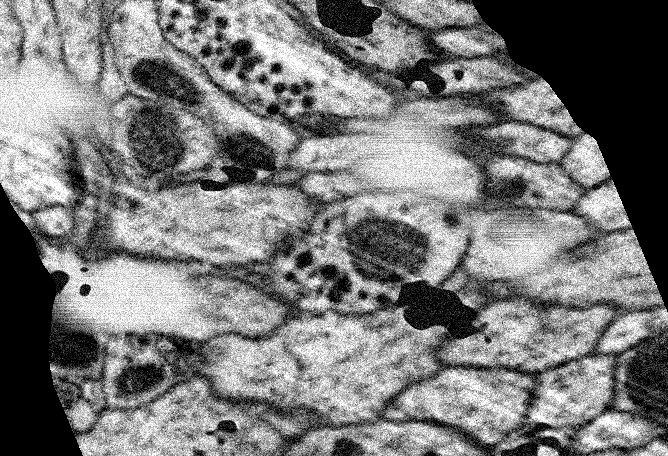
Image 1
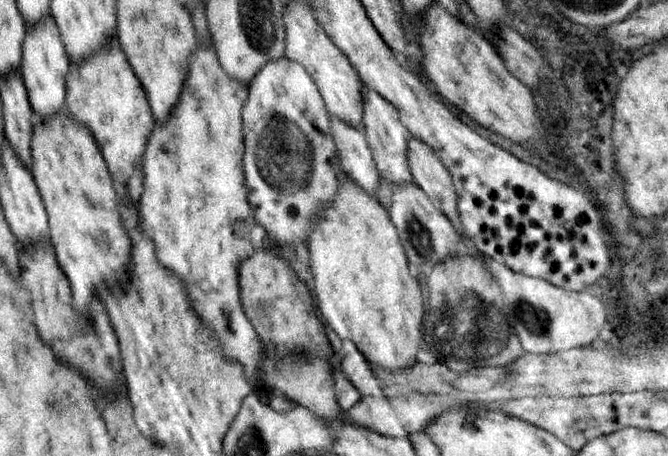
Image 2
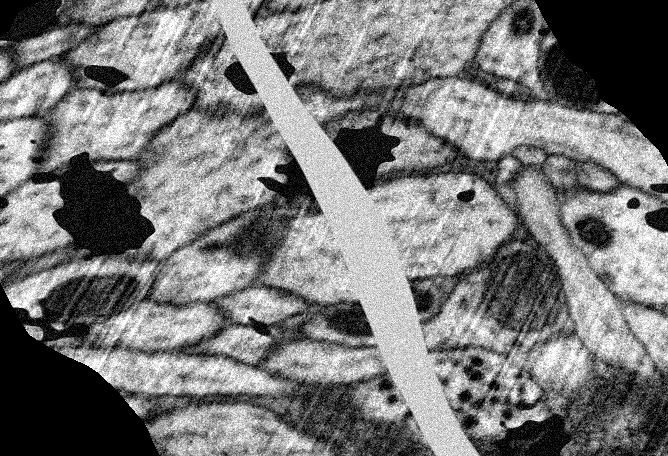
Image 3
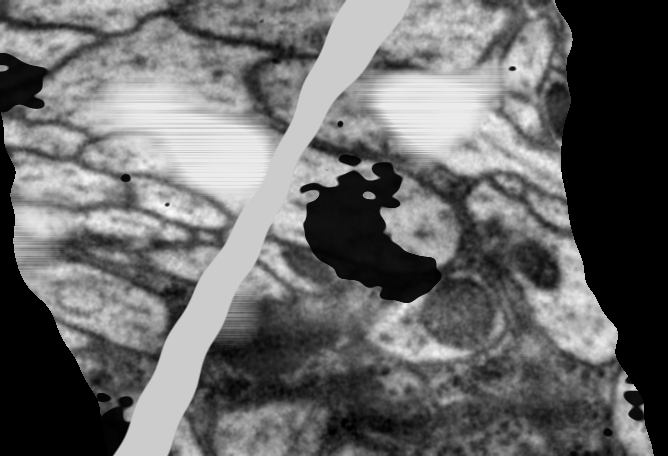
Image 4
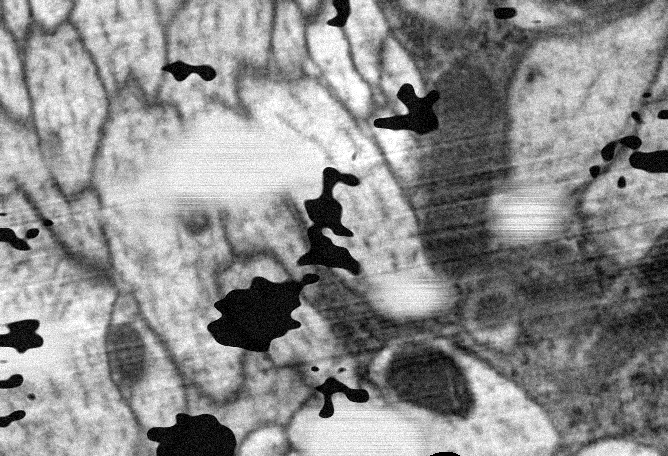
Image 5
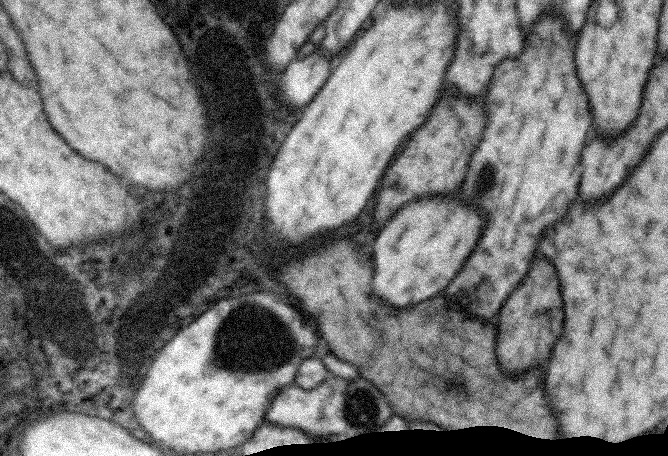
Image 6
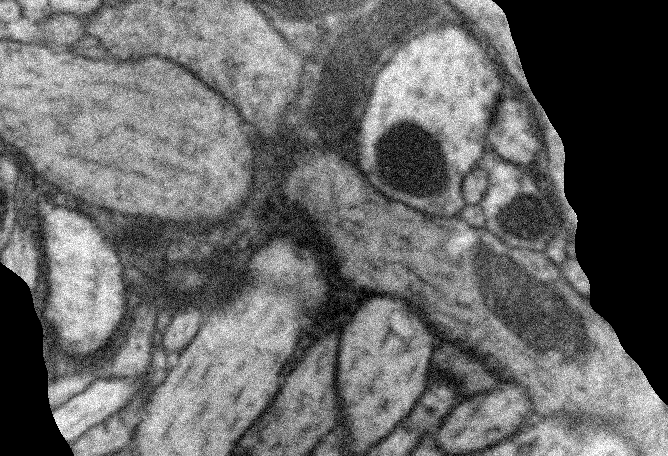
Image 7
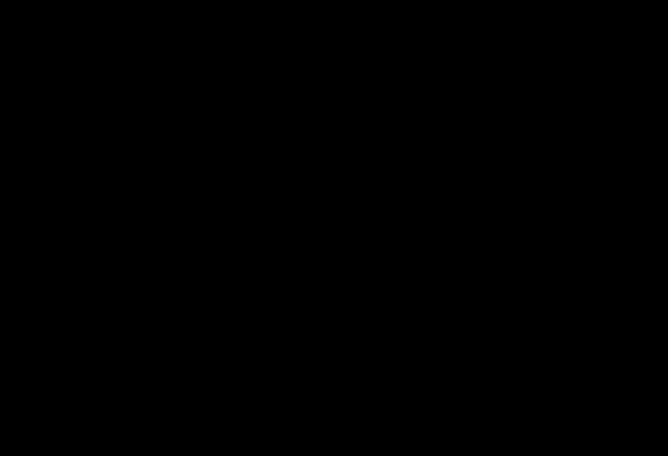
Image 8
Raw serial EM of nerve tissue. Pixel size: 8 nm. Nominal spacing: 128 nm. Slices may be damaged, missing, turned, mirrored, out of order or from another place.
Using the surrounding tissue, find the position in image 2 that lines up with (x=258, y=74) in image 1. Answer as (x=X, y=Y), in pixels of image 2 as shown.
(x=499, y=219)

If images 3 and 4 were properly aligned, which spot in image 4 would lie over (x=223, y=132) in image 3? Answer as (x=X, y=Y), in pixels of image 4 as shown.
(x=236, y=41)

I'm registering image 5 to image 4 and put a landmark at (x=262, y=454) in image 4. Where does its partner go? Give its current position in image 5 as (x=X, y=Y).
(x=592, y=96)

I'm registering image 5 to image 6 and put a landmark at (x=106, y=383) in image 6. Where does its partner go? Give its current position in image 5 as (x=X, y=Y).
(x=563, y=417)

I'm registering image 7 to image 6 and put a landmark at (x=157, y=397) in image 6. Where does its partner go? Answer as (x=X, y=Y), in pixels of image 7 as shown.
(x=422, y=33)

